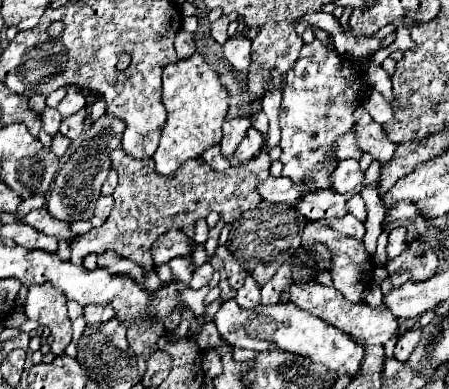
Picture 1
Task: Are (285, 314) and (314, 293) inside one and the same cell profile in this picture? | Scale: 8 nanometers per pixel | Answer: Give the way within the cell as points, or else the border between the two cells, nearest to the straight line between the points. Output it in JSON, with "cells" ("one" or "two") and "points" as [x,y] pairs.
{"cells":"two","points":[[290,302],[298,308],[307,310],[315,317],[323,319],[325,323],[341,329],[341,331],[350,335],[357,343],[363,344],[365,347]]}

